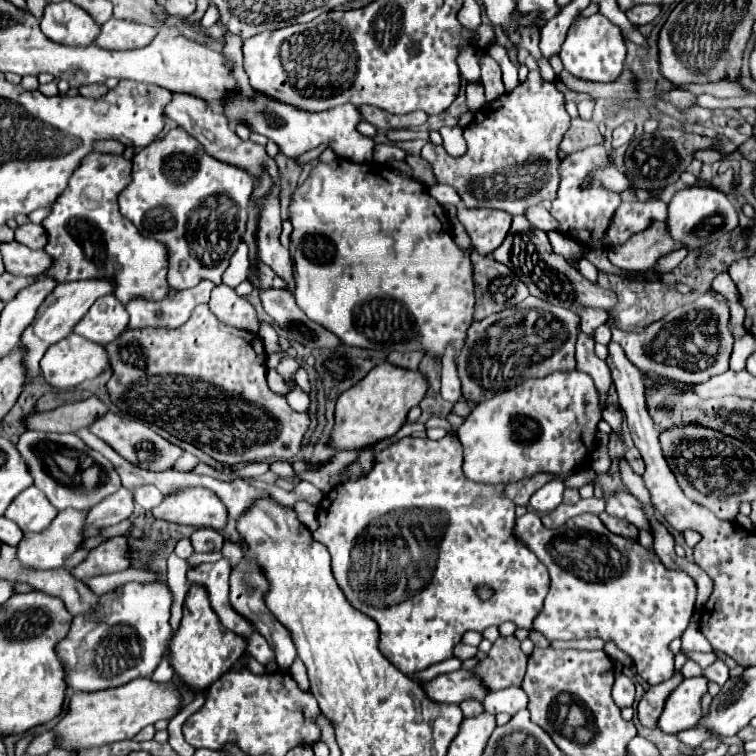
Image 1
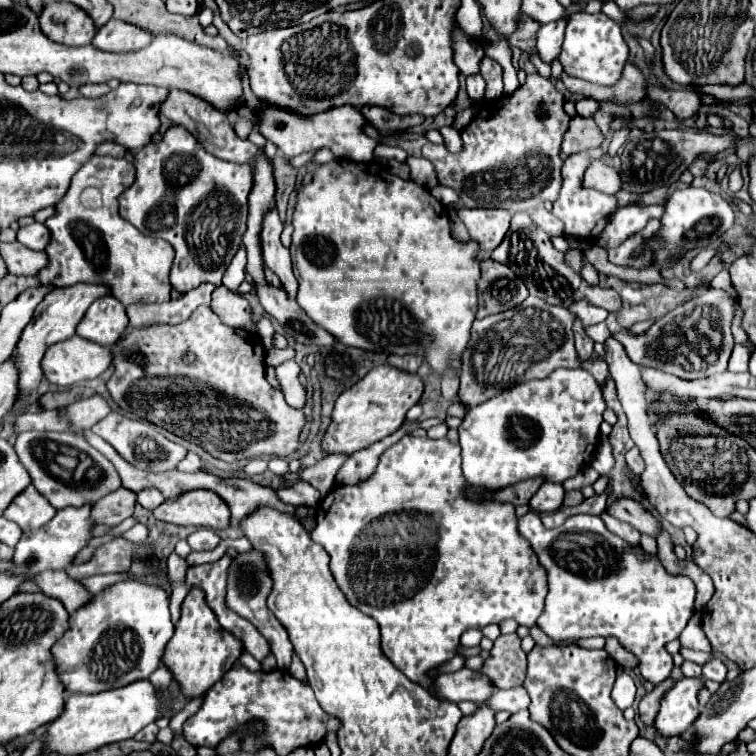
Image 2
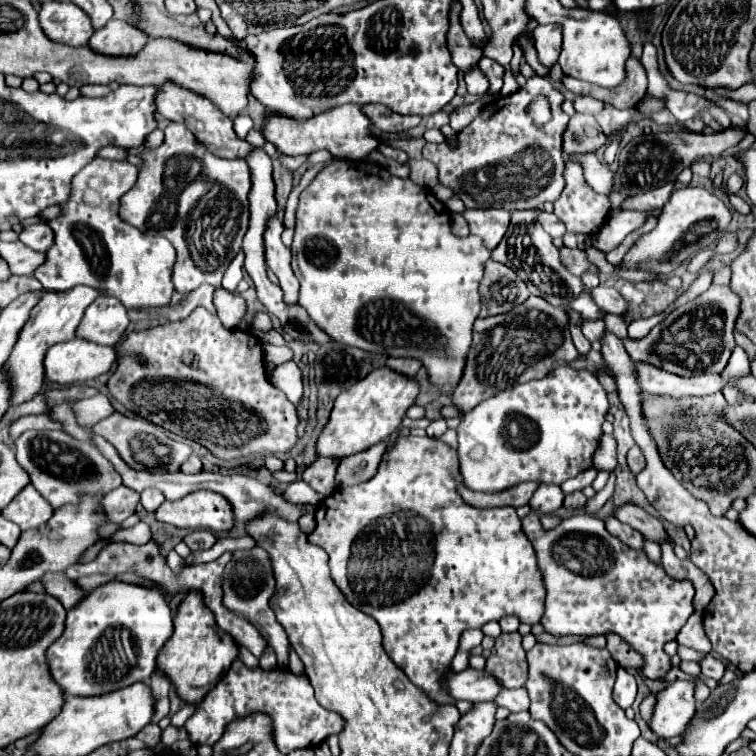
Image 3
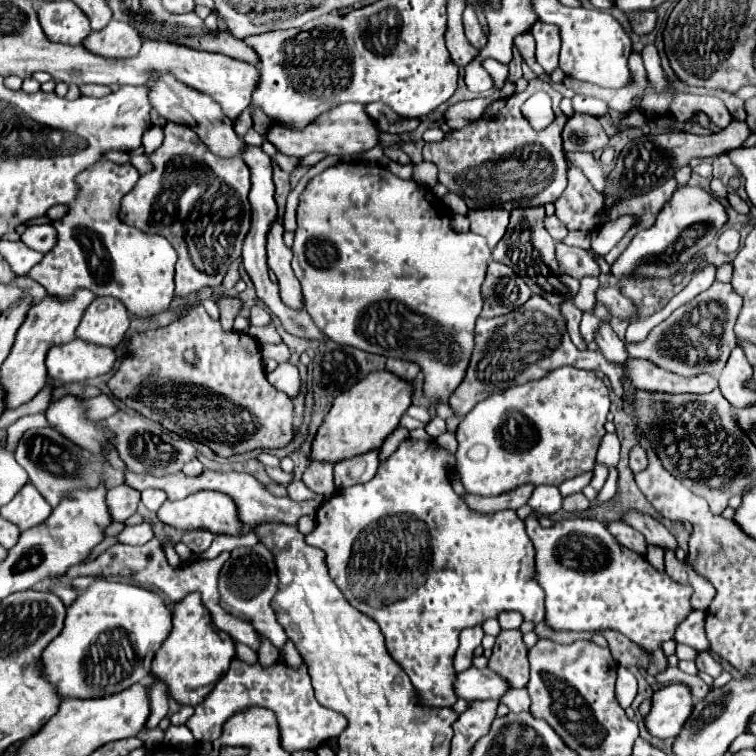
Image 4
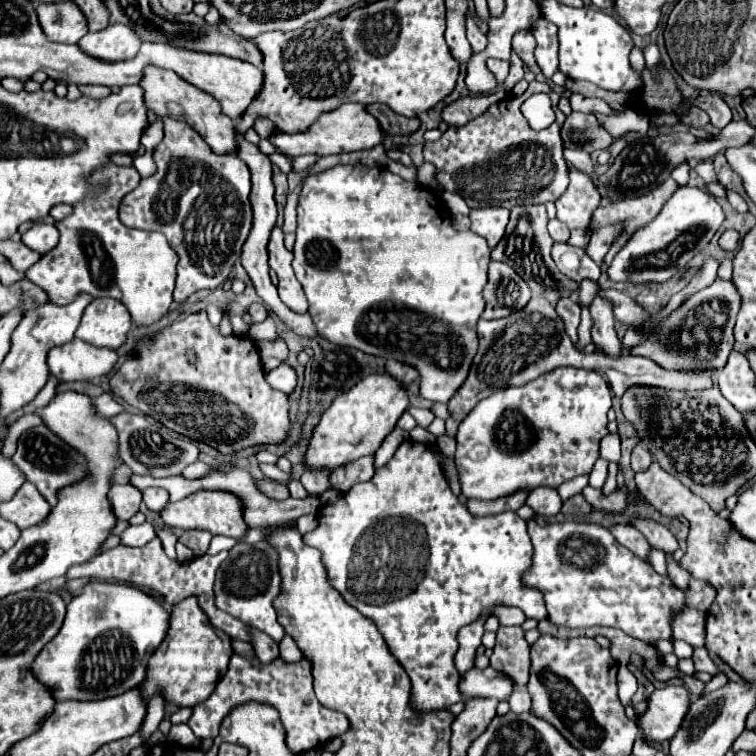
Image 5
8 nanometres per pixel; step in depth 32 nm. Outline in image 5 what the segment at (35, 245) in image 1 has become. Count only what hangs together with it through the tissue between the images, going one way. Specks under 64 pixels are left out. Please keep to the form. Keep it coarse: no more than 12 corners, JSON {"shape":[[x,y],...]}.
{"shape":[[36,224],[22,242],[40,254],[58,244],[54,224]]}

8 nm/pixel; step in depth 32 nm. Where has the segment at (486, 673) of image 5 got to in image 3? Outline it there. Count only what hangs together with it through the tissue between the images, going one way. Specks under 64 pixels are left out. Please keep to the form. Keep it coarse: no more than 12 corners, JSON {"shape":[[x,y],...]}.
{"shape":[[486,670],[450,676],[454,700],[494,700],[504,686]]}

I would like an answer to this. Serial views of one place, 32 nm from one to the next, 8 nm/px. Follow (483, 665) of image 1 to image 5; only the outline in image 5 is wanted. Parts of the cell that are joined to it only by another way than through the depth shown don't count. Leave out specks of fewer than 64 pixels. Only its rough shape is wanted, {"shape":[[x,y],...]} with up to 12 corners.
{"shape":[[522,626],[498,628],[490,666],[526,686],[530,644]]}

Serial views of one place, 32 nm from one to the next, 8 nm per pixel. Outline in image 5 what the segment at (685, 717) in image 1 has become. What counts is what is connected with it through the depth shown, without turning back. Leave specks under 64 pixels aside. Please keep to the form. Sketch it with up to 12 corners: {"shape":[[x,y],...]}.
{"shape":[[686,688],[654,690],[636,724],[646,742],[670,740],[688,710]]}

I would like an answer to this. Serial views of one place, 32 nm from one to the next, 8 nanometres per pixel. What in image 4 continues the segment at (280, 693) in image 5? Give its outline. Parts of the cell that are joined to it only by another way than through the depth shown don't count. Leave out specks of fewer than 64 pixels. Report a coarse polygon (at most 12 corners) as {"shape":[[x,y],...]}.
{"shape":[[238,656],[186,722],[198,742],[248,706],[276,712],[288,752],[348,726],[318,704],[306,664]]}

